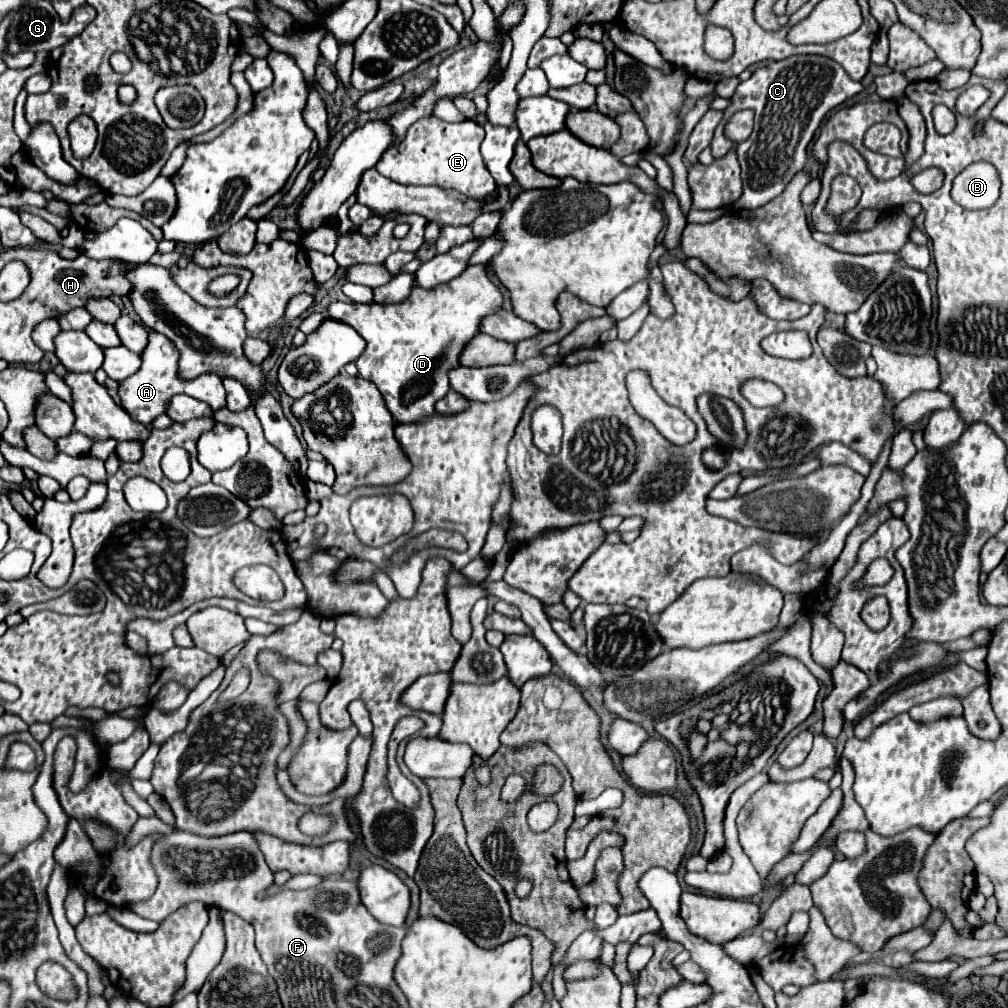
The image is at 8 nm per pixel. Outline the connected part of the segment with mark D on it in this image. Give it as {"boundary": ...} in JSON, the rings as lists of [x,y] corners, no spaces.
{"boundary":[[[469,266],[459,278],[447,282],[447,286],[439,286],[439,290],[419,290],[413,286],[411,296],[399,304],[355,304],[355,302],[333,302],[329,306],[329,318],[345,322],[353,326],[365,340],[367,348],[357,358],[359,376],[373,382],[389,412],[393,414],[397,424],[417,424],[435,414],[435,402],[441,400],[449,392],[447,372],[459,366],[459,354],[465,344],[479,332],[479,322],[483,316],[501,310],[503,296],[499,288],[489,280],[485,266]]]}

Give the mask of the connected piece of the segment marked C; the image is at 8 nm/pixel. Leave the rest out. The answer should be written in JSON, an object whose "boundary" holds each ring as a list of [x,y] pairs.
{"boundary":[[[789,56],[757,68],[749,80],[741,82],[735,96],[731,96],[731,104],[723,110],[723,118],[717,124],[711,142],[713,158],[725,156],[733,148],[733,142],[723,136],[727,118],[735,110],[743,108],[755,112],[755,130],[739,148],[739,162],[743,170],[751,172],[751,190],[743,190],[741,198],[731,204],[731,210],[755,210],[779,196],[785,184],[807,164],[809,144],[829,110],[837,108],[861,90],[861,82],[851,80],[835,60],[825,56]]]}

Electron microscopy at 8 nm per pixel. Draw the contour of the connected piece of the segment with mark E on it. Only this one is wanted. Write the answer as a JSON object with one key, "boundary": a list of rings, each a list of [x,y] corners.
{"boundary":[[[427,116],[417,120],[409,130],[405,140],[397,146],[387,150],[387,154],[383,154],[383,158],[379,160],[379,166],[375,166],[379,170],[379,174],[387,176],[393,182],[399,184],[431,184],[431,186],[443,186],[443,188],[453,188],[459,190],[471,198],[483,198],[483,194],[487,196],[487,178],[485,178],[485,162],[481,158],[479,146],[483,142],[483,128],[477,126],[473,120],[463,120],[459,124],[451,124],[451,122],[443,122],[435,116]]]}

